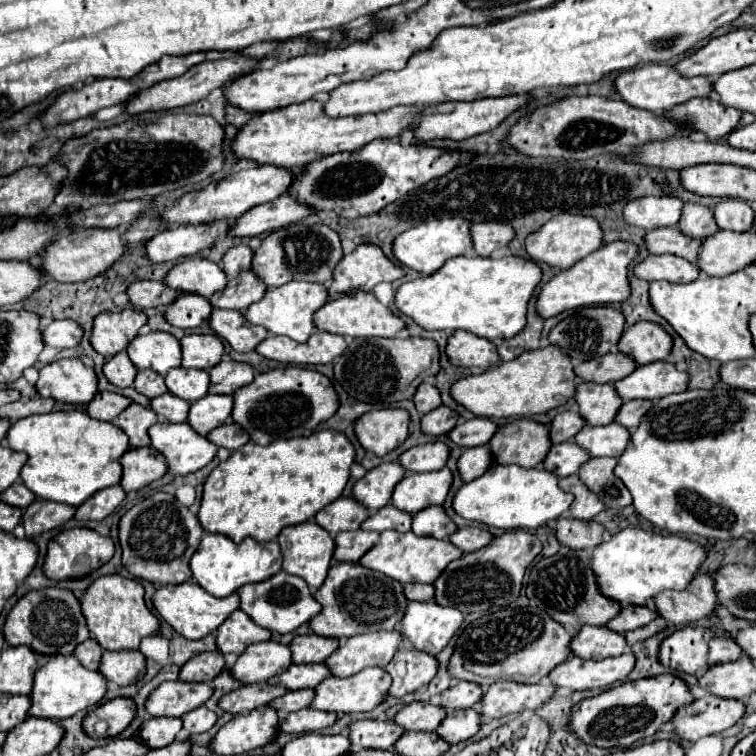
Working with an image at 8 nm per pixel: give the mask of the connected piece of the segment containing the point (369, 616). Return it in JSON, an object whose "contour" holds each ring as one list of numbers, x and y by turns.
{"contour":[[333,563,323,587,319,587,313,597,321,603,321,613,309,621,309,627,333,639,353,637,371,631,393,631,403,619,407,599,403,595,403,585,395,579,387,579,377,571,365,569,359,563]]}

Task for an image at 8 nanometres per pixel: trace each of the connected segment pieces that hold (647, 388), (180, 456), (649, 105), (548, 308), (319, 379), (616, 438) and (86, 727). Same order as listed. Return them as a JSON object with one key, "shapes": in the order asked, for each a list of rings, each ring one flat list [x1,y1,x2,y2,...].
{"shapes":[[[655,361,637,367,627,379,615,383,615,391,623,401,631,399,661,399,671,393,687,391,687,373,681,373,667,361]],[[155,423,147,433,173,475,195,473,217,455,217,447,197,435,187,423]],[[643,65,643,67,631,69,631,71,623,71,613,81,613,87,615,87,619,99,623,99,627,105,647,109,651,113,665,113,673,105,685,103,693,97,709,97,713,91,713,85,709,79,705,79,705,77,685,79,685,77,677,75,677,71,673,67,667,67,667,65]],[[613,241,601,245,591,255,577,261,571,269,561,271,549,283,545,283,537,295,537,315,543,319,555,317,565,309,575,309,583,305,603,305,603,303,617,303,629,297,629,281,627,269,633,257,637,255,637,247,633,243]],[[285,367,255,375,255,379,233,393,233,421,241,425,253,443,267,445,275,439,303,437,315,427,335,415,339,407,337,393,331,381,313,369]],[[609,423,603,427,583,425,575,435,575,443,591,457,619,457,629,443,629,431,619,423]],[[111,699,103,705,99,705,97,709,89,711,87,717,83,719,83,731,89,735,89,737,99,737,95,735,95,723,97,721,105,721,107,723,107,731,105,735,109,739,117,737,135,717,135,703,133,699]]]}

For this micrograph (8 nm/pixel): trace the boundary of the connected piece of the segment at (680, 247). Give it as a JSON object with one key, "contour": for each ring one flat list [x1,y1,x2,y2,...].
{"contour":[[663,227,663,229,649,231,645,235,645,245,647,245,649,253,653,253,653,255,671,253,671,255,679,255,679,257,695,263,701,241,683,235,677,227]]}

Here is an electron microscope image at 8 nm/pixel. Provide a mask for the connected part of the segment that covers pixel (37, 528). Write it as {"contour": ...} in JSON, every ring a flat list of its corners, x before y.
{"contour":[[35,499,31,505,23,509,21,523,25,527,27,537,37,537,45,531,61,527,63,523,73,519,73,515,75,515,75,507,71,505]]}

